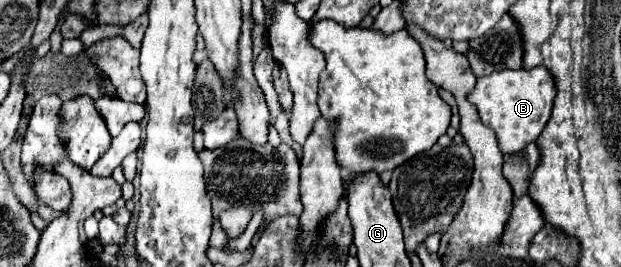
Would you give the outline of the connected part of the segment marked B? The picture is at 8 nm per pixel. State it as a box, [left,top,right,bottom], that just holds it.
[468,67,556,153]

